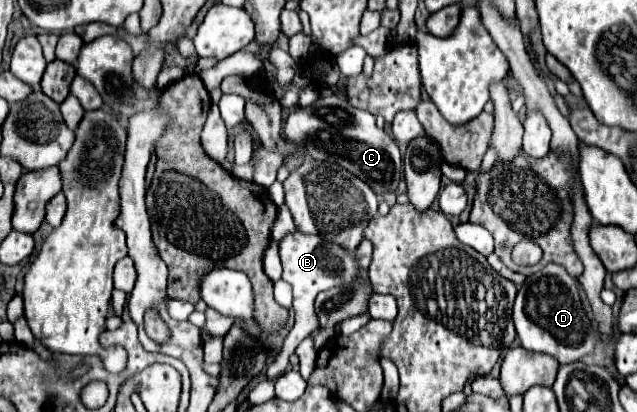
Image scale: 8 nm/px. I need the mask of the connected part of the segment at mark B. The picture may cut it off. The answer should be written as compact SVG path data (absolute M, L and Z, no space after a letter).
M296 230L292 234L284 236L278 242L278 246L280 246L280 258L282 258L282 268L284 268L282 280L292 284L292 290L294 290L296 324L290 330L290 334L286 336L278 356L268 366L268 372L266 372L268 378L276 378L286 370L288 358L294 354L296 346L316 328L316 314L314 314L316 294L322 292L322 290L328 290L336 284L350 284L350 282L356 282L360 278L360 264L358 264L356 256L352 252L346 252L344 248L338 248L336 244L320 240L320 236L312 236L312 234L304 234L304 232Z

